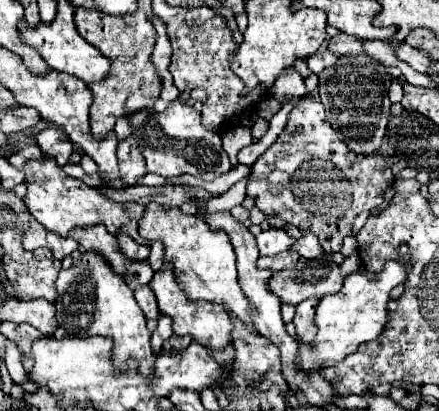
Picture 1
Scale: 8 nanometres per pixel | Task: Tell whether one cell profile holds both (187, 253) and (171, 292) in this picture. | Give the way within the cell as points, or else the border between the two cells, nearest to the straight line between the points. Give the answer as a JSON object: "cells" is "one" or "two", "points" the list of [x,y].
{"cells":"two","points":[[165,263],[172,266],[175,279],[182,286],[187,297],[191,298],[191,301],[210,301],[212,304],[219,304],[224,308]]}

